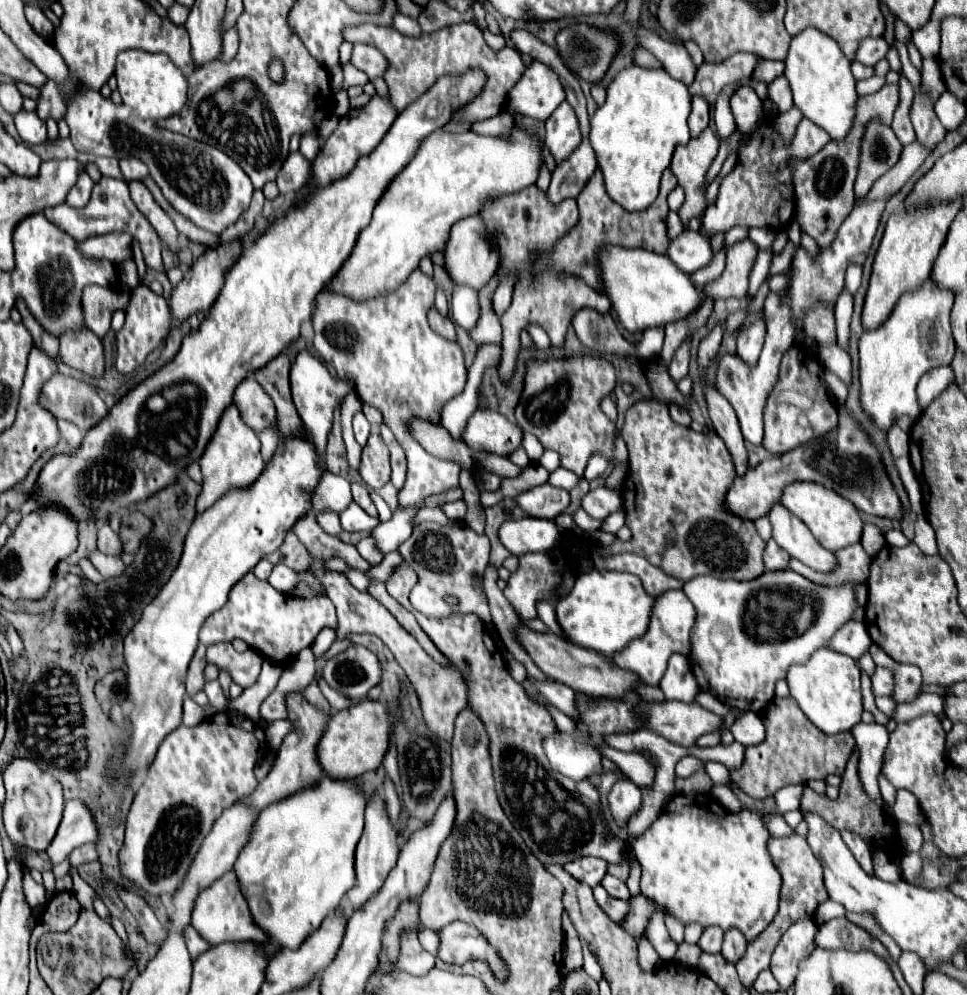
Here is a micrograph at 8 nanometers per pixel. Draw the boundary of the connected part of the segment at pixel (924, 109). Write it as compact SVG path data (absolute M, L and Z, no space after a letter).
M921 88L915 90L915 102L911 108L911 122L915 128L917 142L921 146L925 146L927 150L935 150L937 144L941 144L947 134L933 112L933 102L923 94Z

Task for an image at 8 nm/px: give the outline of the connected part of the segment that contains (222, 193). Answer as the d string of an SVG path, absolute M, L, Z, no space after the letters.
M77 90L71 96L65 122L71 128L71 142L77 152L143 160L169 204L203 230L219 236L251 204L251 180L227 154L183 134L157 128L153 122L143 122L133 110L123 104L115 106L111 98L103 98L99 92Z

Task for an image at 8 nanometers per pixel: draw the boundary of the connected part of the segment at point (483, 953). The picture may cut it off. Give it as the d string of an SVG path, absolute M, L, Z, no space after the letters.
M451 922L439 932L437 958L447 964L463 964L471 958L483 958L491 962L495 974L503 978L503 962L495 958L495 950L491 950L487 940L477 930L471 930L471 926L465 922Z

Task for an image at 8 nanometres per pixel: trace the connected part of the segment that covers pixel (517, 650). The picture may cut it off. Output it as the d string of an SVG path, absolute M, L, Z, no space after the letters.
M487 566L485 574L483 574L483 586L485 586L485 594L489 600L489 608L491 608L491 618L493 624L499 632L499 636L503 638L503 644L507 646L507 650L527 668L527 674L535 680L549 680L545 674L539 674L537 666L527 658L525 650L519 646L519 642L515 642L513 630L515 626L519 626L519 616L515 612L515 608L511 608L511 604L507 602L507 598L503 596L503 592L497 588L497 568L495 566Z

